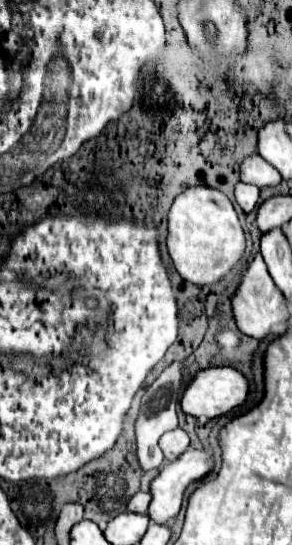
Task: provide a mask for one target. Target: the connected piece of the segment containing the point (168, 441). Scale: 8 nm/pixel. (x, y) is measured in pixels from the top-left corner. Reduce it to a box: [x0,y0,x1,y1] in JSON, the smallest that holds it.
[159,429,189,461]

